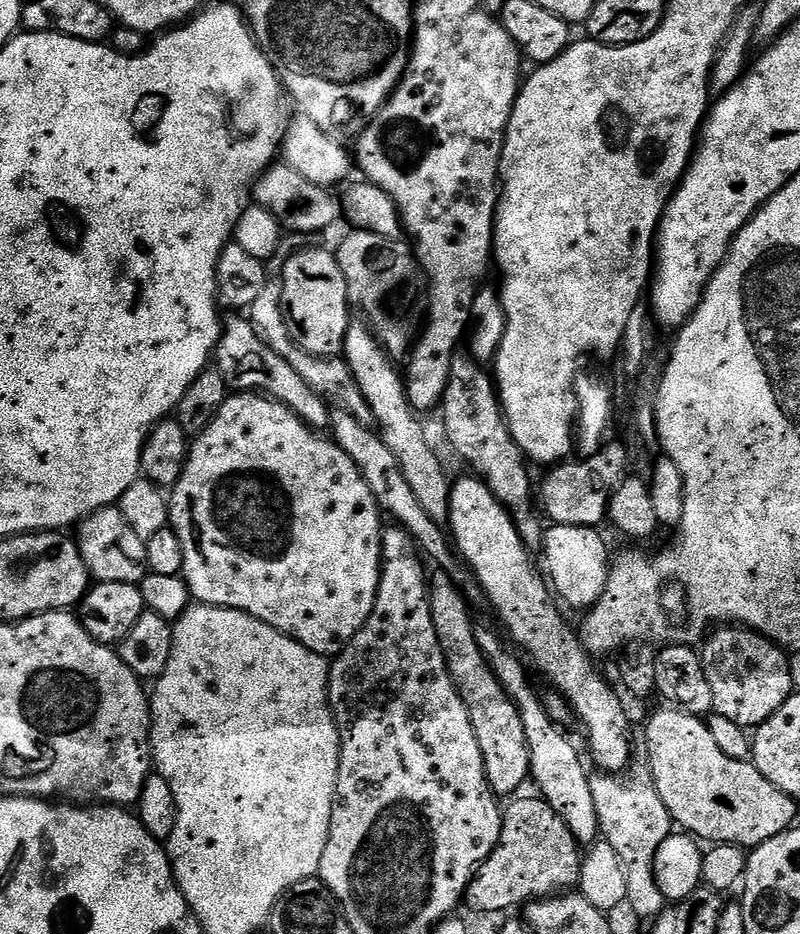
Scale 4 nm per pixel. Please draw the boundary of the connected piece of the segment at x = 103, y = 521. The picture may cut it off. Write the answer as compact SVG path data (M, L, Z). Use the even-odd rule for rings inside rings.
M119 507L104 508L93 516L87 516L80 521L78 531L78 547L93 581L139 584L148 575L146 542L138 534L134 534L134 526L126 522Z

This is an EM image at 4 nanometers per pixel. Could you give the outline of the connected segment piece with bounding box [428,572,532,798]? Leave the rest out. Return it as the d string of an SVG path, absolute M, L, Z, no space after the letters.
M440 572L436 577L431 577L428 605L434 618L436 637L444 647L444 657L452 680L456 683L462 702L468 708L474 738L478 738L478 746L482 750L488 785L497 797L515 797L519 793L516 791L524 783L529 783L532 770L520 711L516 709L516 703L500 683L492 665L488 663L488 657L476 641L476 628L468 613L468 604L446 573Z

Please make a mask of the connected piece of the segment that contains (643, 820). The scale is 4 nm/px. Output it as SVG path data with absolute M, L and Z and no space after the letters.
M635 757L629 767L629 782L614 774L596 774L590 778L591 794L598 810L601 837L614 848L627 876L626 904L637 918L659 917L666 906L653 874L653 858L674 830L674 821L654 786L652 768L647 757Z

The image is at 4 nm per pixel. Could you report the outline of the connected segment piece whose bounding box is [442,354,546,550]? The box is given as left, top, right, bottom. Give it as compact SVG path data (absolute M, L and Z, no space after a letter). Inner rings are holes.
M460 354L453 359L452 377L448 380L448 391L444 393L442 409L444 408L444 432L448 435L448 440L452 443L452 448L458 455L464 456L464 460L469 464L471 471L485 484L494 486L495 491L500 494L508 492L506 496L506 507L512 513L516 521L516 529L524 543L529 549L536 550L543 545L546 531L545 521L542 519L539 511L532 512L532 476L528 473L530 467L524 451L514 442L514 438L508 429L508 422L504 418L504 410L500 407L500 398L498 395L498 385L491 375L488 376L483 367L477 364L475 360L467 355Z

